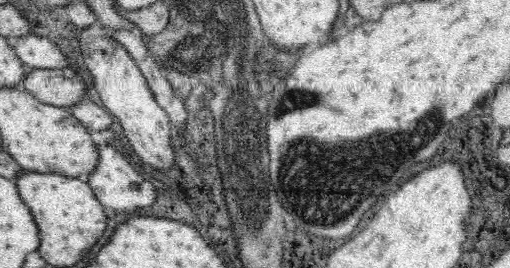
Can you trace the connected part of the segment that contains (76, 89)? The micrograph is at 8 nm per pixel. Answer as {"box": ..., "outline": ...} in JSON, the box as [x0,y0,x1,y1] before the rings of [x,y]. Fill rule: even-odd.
{"box":[20,67,85,108],"outline":[[[31,67],[25,73],[20,86],[39,101],[57,107],[68,108],[85,98],[84,80],[70,67],[61,69]]]}

